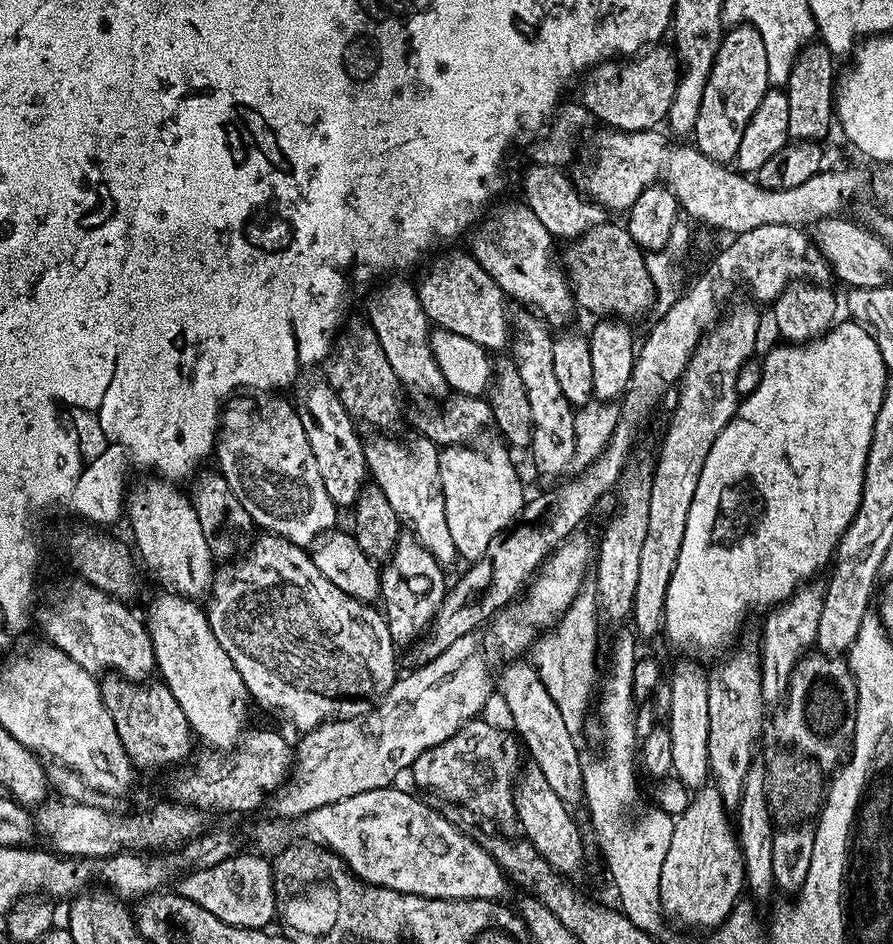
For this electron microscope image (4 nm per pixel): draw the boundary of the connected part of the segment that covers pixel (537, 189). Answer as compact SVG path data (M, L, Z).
M529 163L529 168L524 172L523 203L534 210L538 222L550 230L550 234L557 240L571 242L586 230L605 223L606 209L600 204L589 200L579 188L576 187L571 175L561 170L555 164Z

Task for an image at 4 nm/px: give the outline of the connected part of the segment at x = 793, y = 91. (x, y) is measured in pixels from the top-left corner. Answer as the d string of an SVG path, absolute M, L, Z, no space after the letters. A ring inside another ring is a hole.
M808 42L797 55L790 70L786 85L790 102L789 137L796 142L820 142L827 134L828 127L834 124L834 97L838 83L838 72L832 51L819 42Z

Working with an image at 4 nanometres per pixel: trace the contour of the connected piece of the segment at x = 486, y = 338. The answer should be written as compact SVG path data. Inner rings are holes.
M467 251L448 252L440 256L428 268L428 273L421 278L416 288L426 310L429 321L439 329L453 331L496 354L499 348L507 349L510 344L510 311L504 303L504 292L482 270L482 266Z

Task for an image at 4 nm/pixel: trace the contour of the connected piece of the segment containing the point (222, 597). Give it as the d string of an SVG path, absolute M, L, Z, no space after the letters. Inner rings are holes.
M264 534L261 537L237 564L224 562L215 569L212 587L206 596L210 630L214 630L214 638L218 638L222 650L230 654L230 662L242 674L249 697L266 711L277 712L300 734L322 723L368 712L370 704L364 700L379 701L398 679L398 645L392 640L383 611L338 590L314 566L311 555L301 545L291 544L281 536Z

